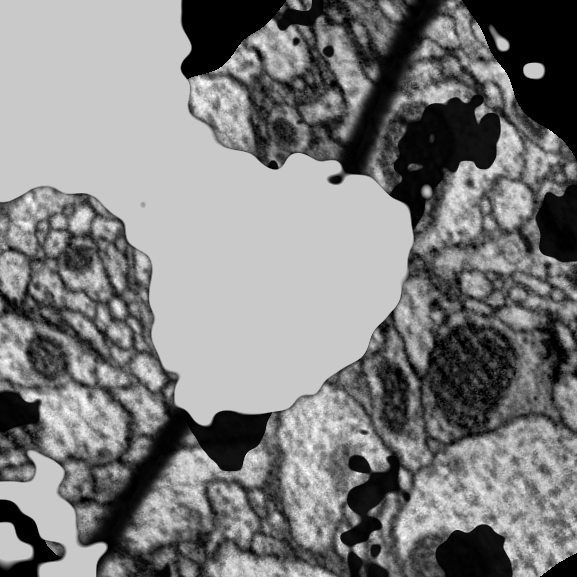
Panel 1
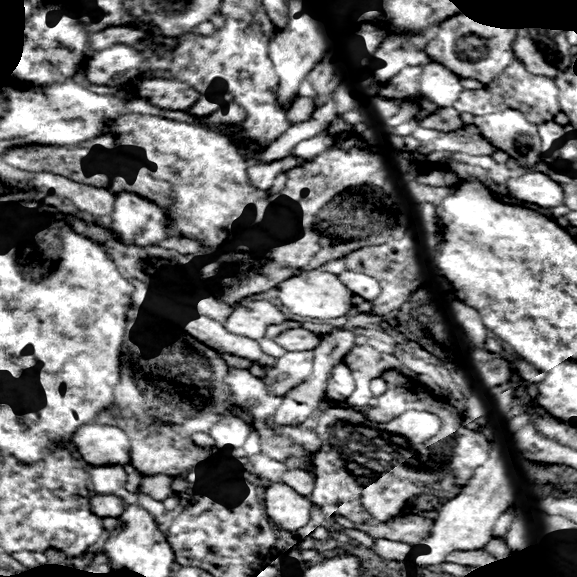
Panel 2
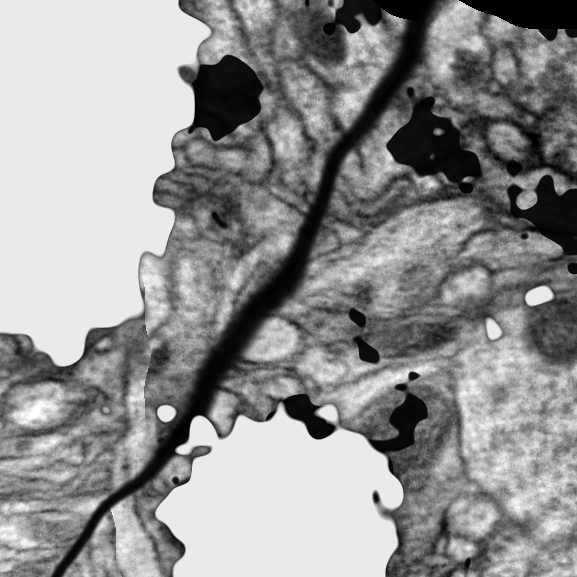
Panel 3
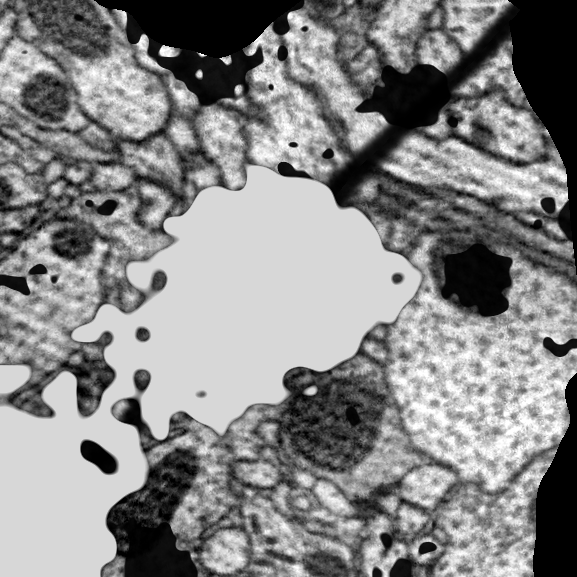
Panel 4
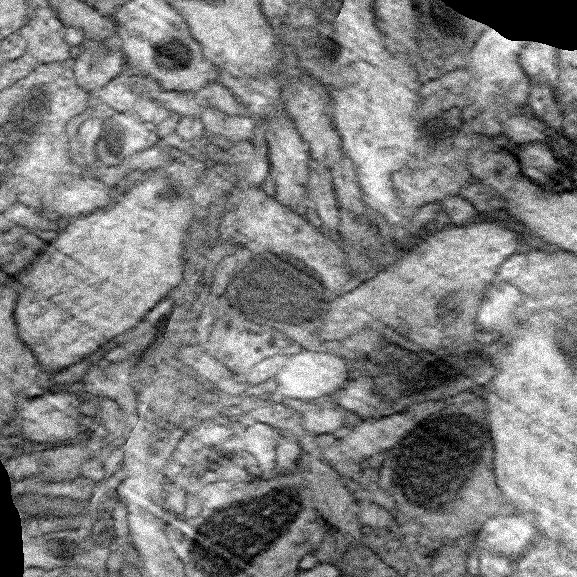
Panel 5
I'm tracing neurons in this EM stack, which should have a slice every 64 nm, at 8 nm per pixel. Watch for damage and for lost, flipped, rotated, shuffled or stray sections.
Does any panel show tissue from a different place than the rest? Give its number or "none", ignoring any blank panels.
none

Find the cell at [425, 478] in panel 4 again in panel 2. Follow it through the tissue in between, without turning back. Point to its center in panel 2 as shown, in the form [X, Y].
[101, 445]

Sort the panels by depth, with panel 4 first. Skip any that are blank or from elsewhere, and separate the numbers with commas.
4, 1, 5, 3, 2

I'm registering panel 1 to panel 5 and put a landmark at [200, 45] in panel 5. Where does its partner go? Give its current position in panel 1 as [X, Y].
[59, 386]

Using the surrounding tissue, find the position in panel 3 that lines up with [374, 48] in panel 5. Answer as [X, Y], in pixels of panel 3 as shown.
[384, 50]

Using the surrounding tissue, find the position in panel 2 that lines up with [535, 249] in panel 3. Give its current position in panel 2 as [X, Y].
[75, 166]

